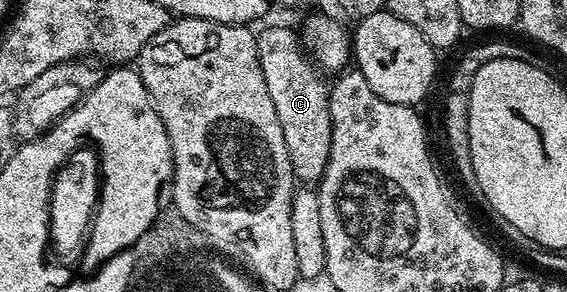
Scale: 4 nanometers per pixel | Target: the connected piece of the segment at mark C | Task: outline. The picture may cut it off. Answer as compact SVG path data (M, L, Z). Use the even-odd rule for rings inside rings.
M274 24L263 32L259 31L257 37L260 70L264 70L268 95L276 105L276 118L280 118L280 130L284 130L284 146L288 146L292 170L299 181L317 182L330 161L332 142L327 81L322 81L323 73L308 55L303 39L295 29L293 32L282 24Z

